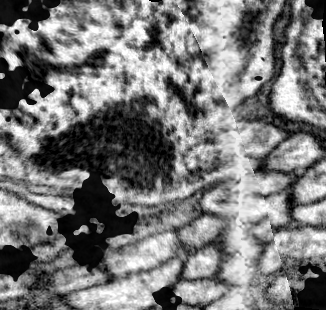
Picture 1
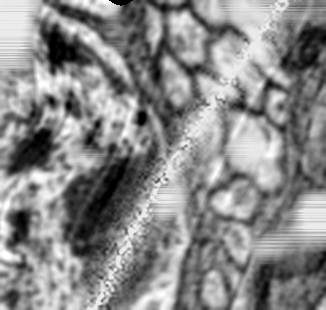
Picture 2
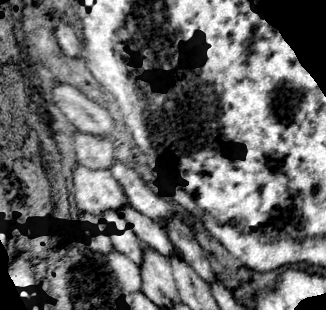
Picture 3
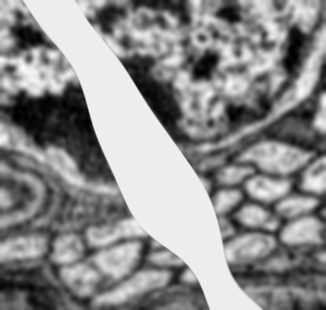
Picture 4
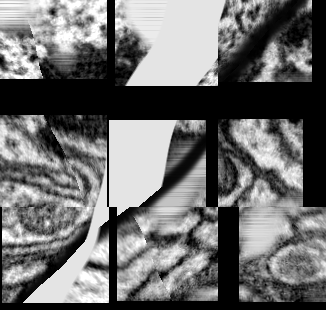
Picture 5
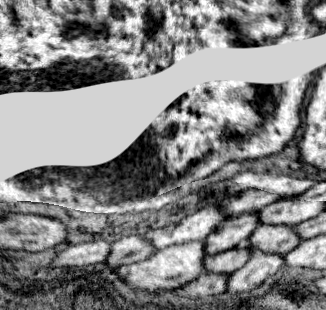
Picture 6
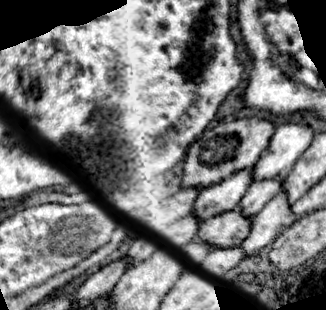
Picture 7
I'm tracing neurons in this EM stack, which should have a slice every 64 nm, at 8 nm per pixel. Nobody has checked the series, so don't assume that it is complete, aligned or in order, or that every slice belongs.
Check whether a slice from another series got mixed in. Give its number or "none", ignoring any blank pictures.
none

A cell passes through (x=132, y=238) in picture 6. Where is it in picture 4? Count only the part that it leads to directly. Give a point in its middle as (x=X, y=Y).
(x=66, y=249)

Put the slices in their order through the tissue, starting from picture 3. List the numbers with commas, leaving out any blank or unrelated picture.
3, 2, 6, 4, 1, 7, 5

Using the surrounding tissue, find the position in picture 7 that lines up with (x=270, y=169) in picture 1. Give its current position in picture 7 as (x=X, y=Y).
(x=273, y=162)

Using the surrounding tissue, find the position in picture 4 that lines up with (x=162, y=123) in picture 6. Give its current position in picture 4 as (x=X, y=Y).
(x=186, y=95)

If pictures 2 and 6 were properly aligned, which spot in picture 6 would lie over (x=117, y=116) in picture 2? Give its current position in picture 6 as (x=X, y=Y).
(x=207, y=128)

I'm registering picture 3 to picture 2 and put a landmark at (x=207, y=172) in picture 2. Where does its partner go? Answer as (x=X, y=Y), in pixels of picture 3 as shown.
(x=117, y=159)

